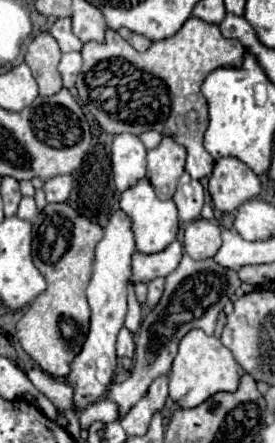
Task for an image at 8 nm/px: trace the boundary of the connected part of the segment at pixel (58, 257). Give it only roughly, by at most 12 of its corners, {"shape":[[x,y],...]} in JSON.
{"shape":[[65,202],[33,222],[47,288],[17,340],[65,378],[89,332],[85,288],[103,230]]}

